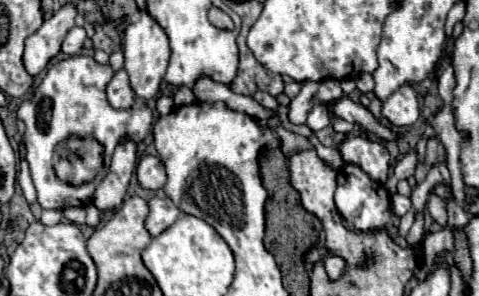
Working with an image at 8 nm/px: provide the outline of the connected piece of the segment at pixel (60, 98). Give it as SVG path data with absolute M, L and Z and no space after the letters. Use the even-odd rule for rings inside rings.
M88 55L62 59L48 69L42 83L34 89L34 95L28 101L22 101L22 105L18 107L16 115L26 125L26 129L24 129L26 161L30 165L30 175L32 175L32 181L34 181L34 187L38 193L38 203L42 205L42 209L66 209L66 207L90 205L98 183L106 177L110 157L112 157L114 147L118 145L118 139L122 135L144 139L150 133L152 111L147 106L140 108L139 111L118 110L110 107L110 103L106 99L106 85L110 83L112 75L114 75L114 71L110 69L110 65L98 65L94 61L94 57L88 57ZM94 97L96 99L100 97L100 105L92 105ZM42 99L50 99L50 103L52 103L48 119L44 119ZM72 135L76 135L76 137L88 135L104 147L104 167L100 169L98 177L94 181L78 185L78 187L58 181L56 173L54 173L54 165L52 165L54 147Z

